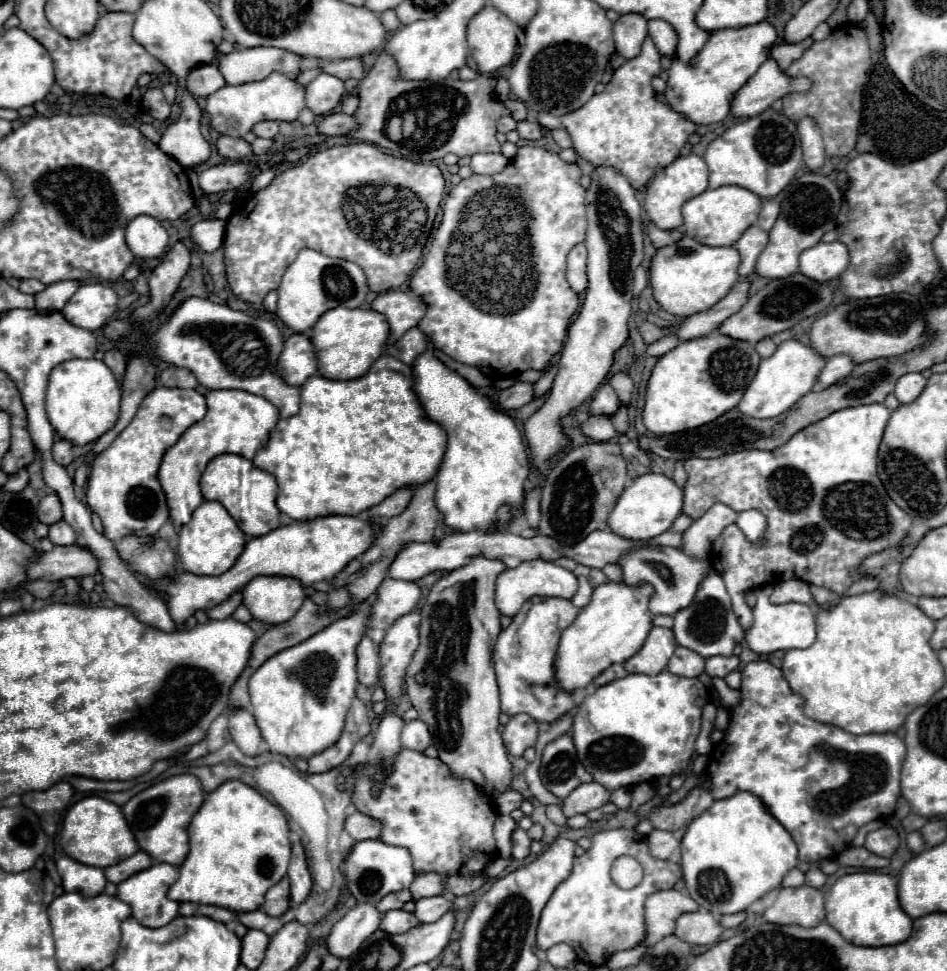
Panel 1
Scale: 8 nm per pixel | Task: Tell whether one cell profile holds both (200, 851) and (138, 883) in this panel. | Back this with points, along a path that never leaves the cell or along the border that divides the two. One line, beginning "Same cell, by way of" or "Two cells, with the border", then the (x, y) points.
Two cells, with the border (178, 867), (179, 877), (177, 878), (177, 881), (169, 888), (167, 896), (172, 901), (180, 903)

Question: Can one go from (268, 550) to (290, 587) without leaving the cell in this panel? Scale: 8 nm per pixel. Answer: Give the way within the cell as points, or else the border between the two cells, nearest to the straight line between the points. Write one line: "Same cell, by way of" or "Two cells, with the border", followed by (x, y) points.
Two cells, with the border (242, 591), (242, 589), (253, 578), (255, 578), (255, 576), (260, 575), (290, 575), (290, 577), (298, 578), (306, 589)

